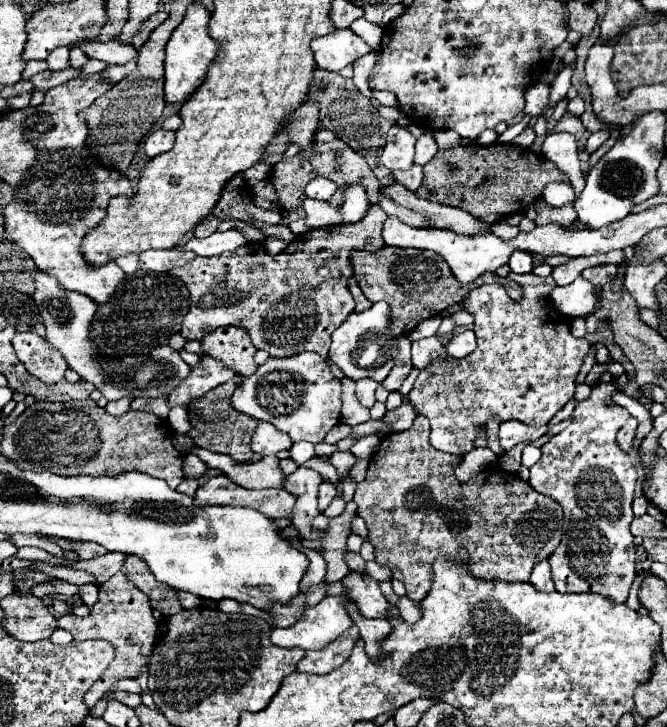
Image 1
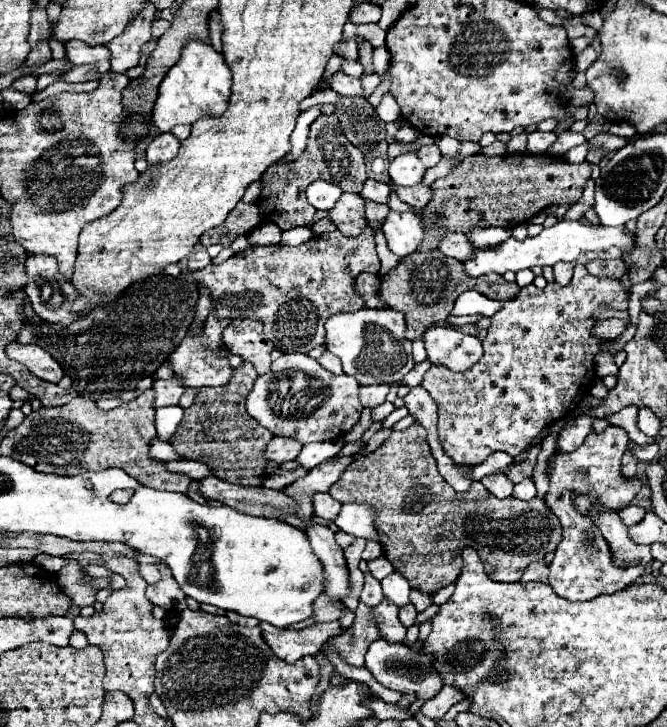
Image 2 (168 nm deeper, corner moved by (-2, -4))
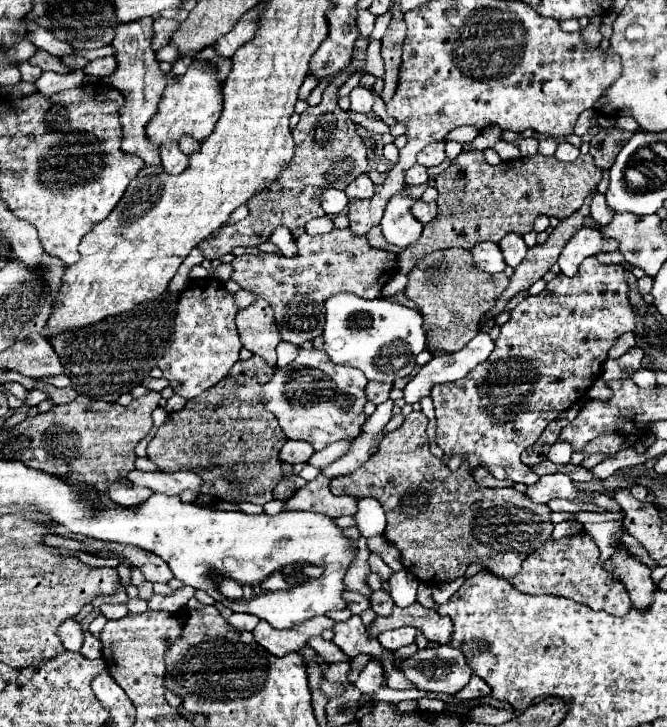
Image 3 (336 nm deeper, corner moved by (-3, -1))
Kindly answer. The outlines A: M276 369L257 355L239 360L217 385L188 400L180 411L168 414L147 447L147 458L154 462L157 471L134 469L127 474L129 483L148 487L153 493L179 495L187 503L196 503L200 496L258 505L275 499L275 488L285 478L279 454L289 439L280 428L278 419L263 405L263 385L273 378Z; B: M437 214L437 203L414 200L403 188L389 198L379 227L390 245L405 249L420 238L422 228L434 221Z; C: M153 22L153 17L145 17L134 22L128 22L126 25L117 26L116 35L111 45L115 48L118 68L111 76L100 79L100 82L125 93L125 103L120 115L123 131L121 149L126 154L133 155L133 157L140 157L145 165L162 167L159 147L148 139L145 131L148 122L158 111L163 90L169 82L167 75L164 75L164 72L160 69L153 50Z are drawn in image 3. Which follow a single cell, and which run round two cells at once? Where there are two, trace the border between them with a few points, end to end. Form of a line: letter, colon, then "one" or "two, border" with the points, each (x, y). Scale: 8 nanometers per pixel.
A: two, border (157, 471), (185, 469), (197, 474), (201, 479), (200, 489), (185, 490), (179, 495)
B: two, border (415, 200), (410, 211), (423, 226)
C: one

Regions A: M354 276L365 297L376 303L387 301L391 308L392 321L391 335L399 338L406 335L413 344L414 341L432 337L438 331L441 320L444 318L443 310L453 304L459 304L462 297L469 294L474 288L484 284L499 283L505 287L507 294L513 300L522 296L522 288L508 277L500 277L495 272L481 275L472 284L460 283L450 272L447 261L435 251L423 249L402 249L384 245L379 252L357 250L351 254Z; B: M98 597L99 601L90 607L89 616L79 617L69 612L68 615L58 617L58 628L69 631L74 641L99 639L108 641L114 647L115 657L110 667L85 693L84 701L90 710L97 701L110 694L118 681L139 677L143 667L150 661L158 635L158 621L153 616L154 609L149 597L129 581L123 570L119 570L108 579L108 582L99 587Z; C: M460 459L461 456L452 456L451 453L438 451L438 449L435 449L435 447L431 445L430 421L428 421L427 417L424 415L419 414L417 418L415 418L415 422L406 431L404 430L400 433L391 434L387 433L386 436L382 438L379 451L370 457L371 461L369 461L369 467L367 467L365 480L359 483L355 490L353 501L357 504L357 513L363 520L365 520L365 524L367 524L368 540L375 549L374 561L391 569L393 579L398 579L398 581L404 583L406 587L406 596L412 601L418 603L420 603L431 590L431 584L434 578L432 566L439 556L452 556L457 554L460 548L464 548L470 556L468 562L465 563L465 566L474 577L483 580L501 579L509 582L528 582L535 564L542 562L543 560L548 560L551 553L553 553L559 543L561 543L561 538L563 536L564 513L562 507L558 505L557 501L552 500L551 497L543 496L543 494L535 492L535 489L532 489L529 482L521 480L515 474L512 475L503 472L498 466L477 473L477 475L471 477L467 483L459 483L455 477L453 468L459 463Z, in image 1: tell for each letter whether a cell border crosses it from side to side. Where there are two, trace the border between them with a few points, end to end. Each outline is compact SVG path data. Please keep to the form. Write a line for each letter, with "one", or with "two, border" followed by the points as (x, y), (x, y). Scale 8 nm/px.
A: two, border (441, 313), (425, 318), (406, 335)
B: one
C: one

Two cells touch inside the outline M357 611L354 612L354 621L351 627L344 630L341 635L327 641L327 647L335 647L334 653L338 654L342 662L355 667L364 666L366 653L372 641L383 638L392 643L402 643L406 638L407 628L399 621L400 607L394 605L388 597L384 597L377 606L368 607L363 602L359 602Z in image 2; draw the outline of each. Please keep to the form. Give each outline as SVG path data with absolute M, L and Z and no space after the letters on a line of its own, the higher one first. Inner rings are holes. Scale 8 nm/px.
M384 597L381 603L373 606L372 609L380 638L392 641L392 643L404 642L407 628L399 621L400 607L394 605L393 601L388 597Z
M359 602L357 611L354 612L354 621L351 627L344 630L341 635L327 641L327 647L335 647L334 653L338 654L342 662L355 667L364 666L366 653L372 641L380 639L376 618L372 607Z

